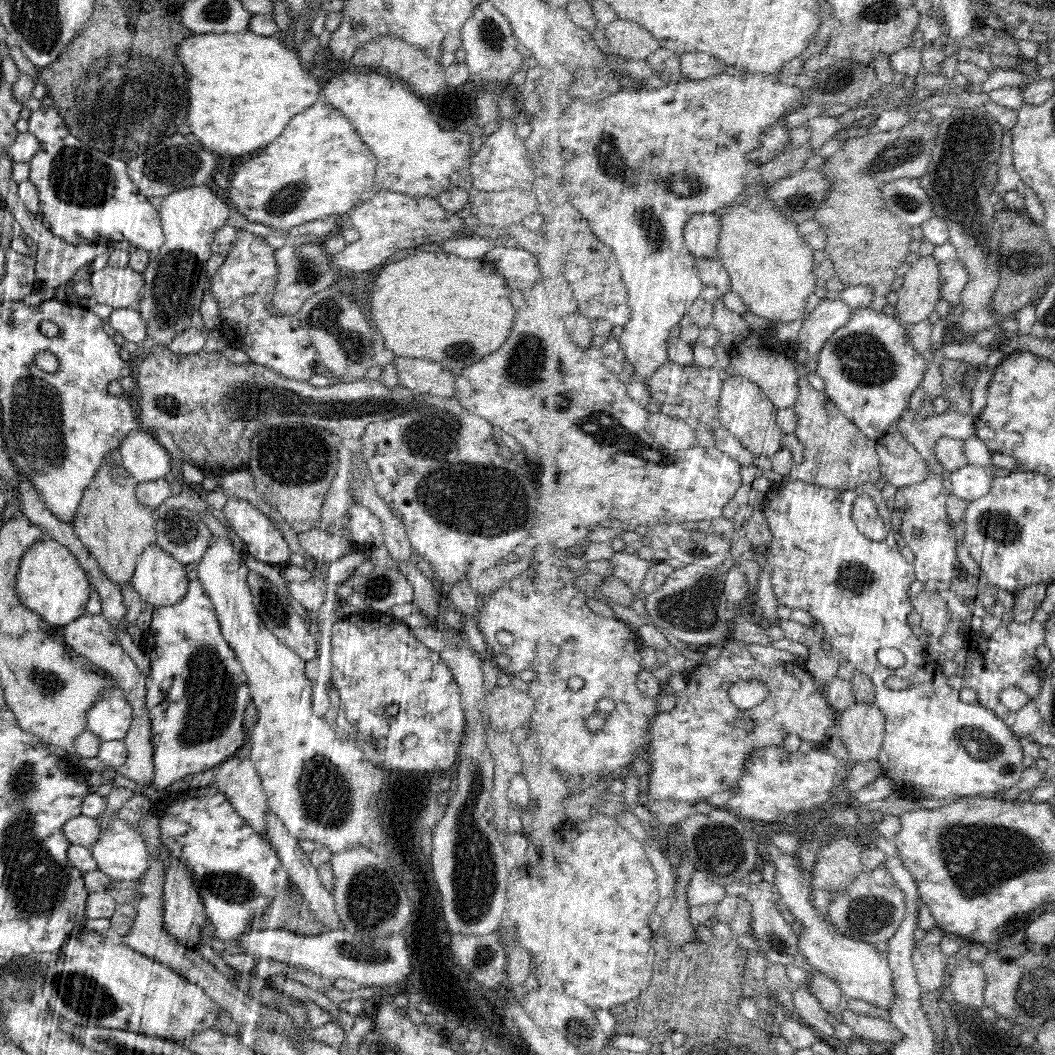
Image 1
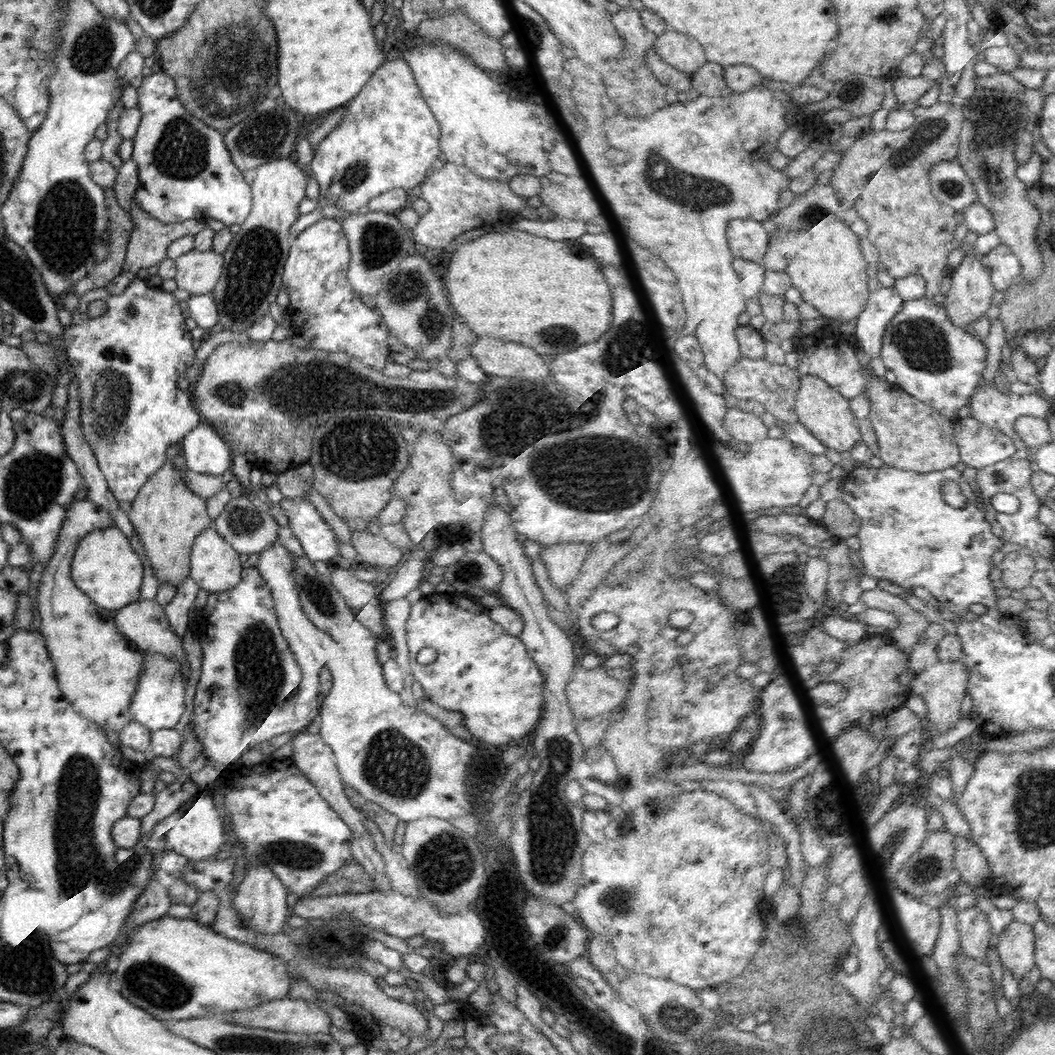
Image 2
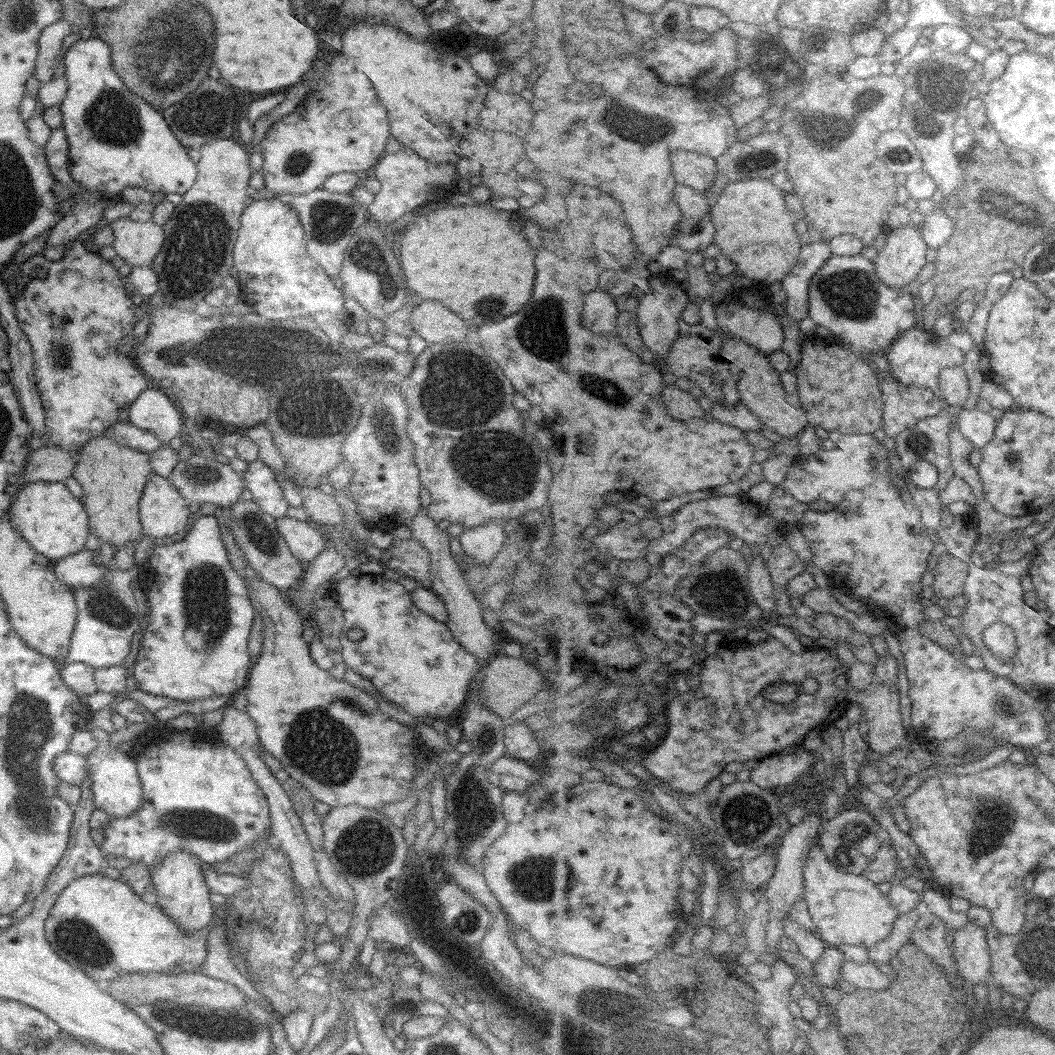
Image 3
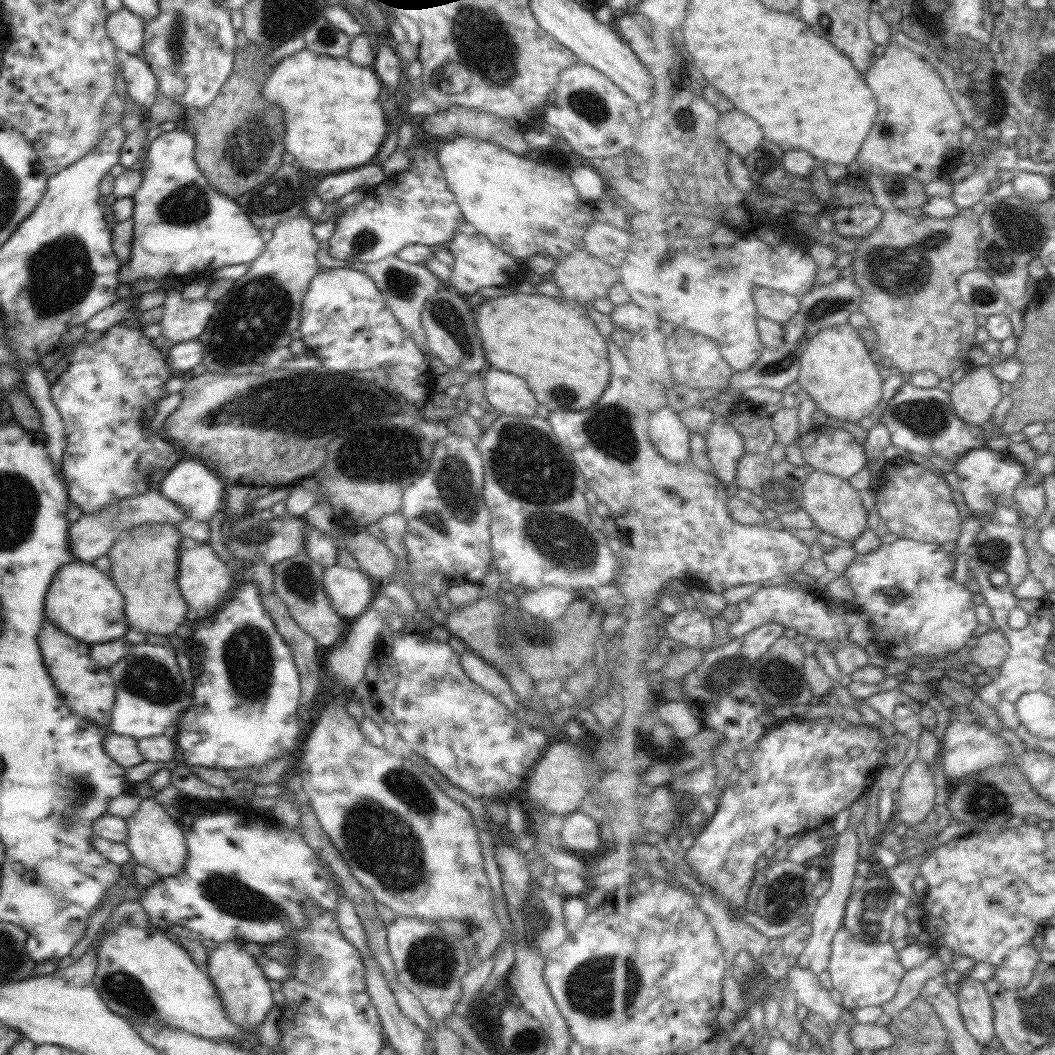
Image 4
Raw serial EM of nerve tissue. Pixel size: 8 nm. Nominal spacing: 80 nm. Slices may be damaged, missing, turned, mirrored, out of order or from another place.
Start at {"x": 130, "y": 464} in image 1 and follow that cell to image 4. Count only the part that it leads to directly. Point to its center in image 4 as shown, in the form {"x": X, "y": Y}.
{"x": 200, "y": 495}

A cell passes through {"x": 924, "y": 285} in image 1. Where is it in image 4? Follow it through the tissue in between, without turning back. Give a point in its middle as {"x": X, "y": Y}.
{"x": 975, "y": 396}

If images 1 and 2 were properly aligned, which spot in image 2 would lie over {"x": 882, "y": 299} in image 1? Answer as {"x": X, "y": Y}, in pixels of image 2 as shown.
{"x": 938, "y": 289}

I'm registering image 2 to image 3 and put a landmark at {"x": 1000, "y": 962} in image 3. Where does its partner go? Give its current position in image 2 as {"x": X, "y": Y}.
{"x": 1044, "y": 963}

